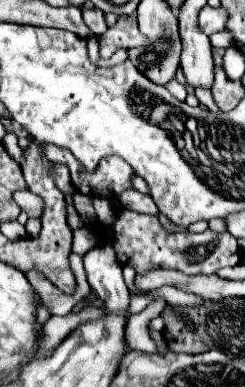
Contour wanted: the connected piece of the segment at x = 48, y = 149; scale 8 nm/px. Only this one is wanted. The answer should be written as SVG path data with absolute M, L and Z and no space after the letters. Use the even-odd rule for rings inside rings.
M43 145L43 155L49 161L65 163L71 171L73 187L83 195L103 195L115 199L121 191L131 187L133 169L121 157L105 157L99 161L95 171L85 171L85 167L73 157L69 149L57 145Z

